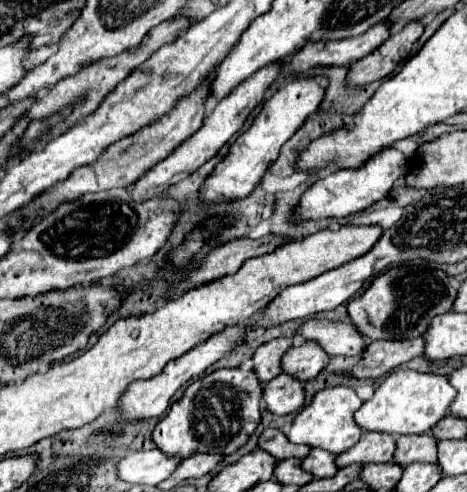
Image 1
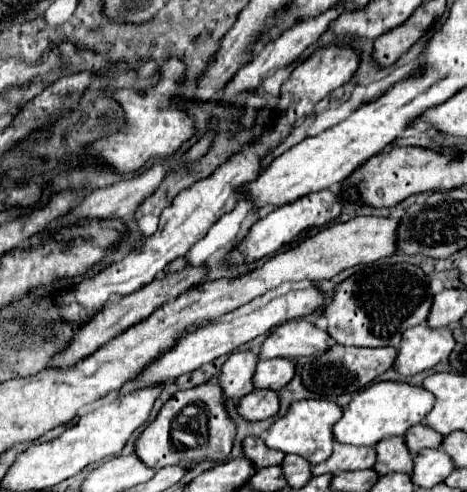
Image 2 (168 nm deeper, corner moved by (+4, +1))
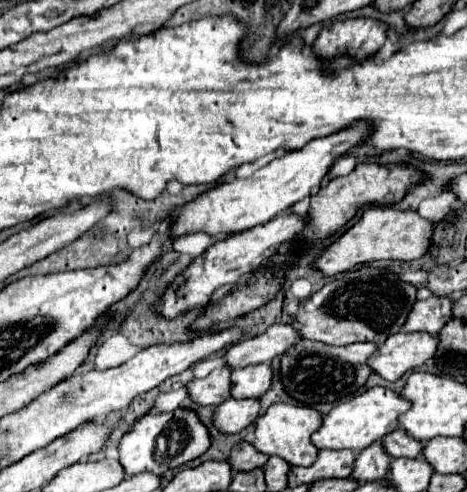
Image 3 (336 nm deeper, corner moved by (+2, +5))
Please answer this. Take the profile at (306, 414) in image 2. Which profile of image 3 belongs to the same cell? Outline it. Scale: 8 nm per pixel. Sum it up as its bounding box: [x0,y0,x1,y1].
[253,403,323,467]

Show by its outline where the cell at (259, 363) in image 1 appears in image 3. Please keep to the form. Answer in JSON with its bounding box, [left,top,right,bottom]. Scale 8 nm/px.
[187,365,231,405]

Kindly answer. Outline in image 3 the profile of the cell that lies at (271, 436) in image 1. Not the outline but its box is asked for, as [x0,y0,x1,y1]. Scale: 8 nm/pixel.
[227,441,269,471]

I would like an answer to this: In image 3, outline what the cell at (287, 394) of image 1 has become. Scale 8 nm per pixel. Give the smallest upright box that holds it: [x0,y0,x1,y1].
[213,399,259,435]

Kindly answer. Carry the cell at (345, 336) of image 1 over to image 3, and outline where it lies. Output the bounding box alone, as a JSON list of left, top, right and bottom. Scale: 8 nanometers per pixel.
[223,323,301,369]

